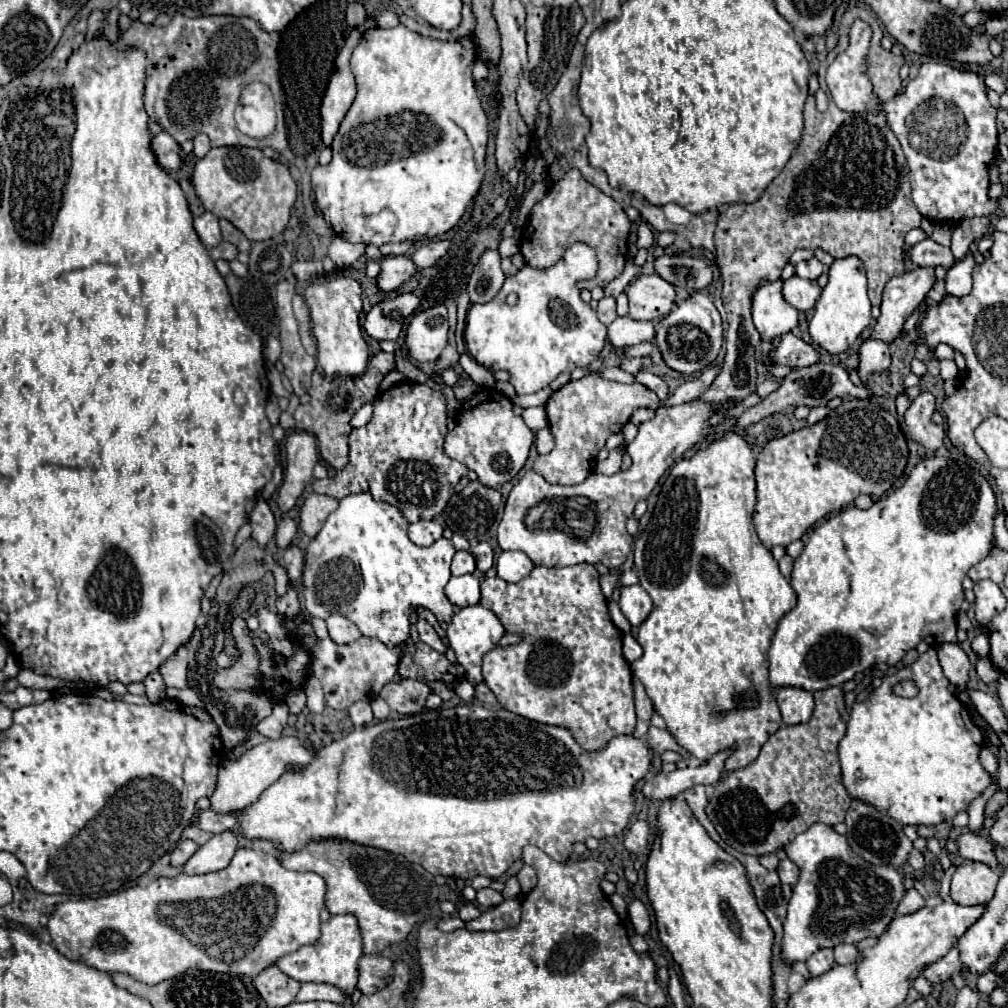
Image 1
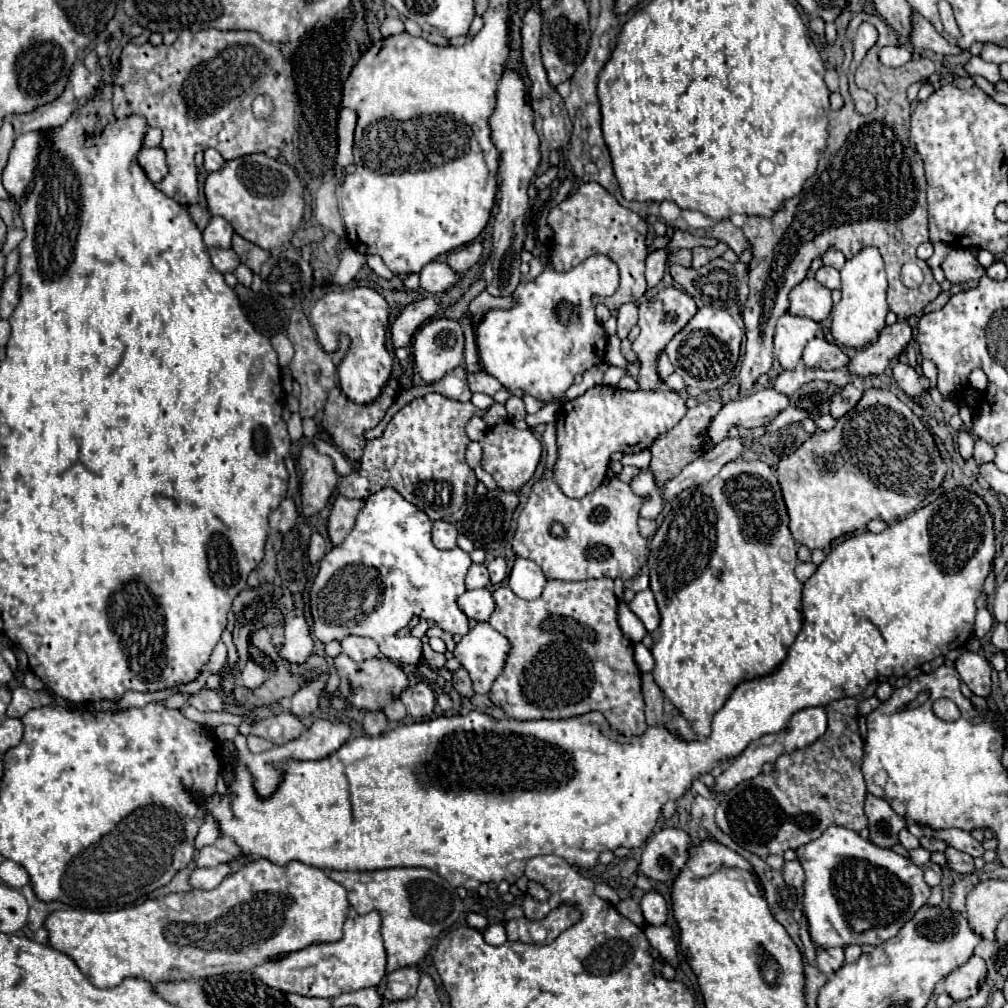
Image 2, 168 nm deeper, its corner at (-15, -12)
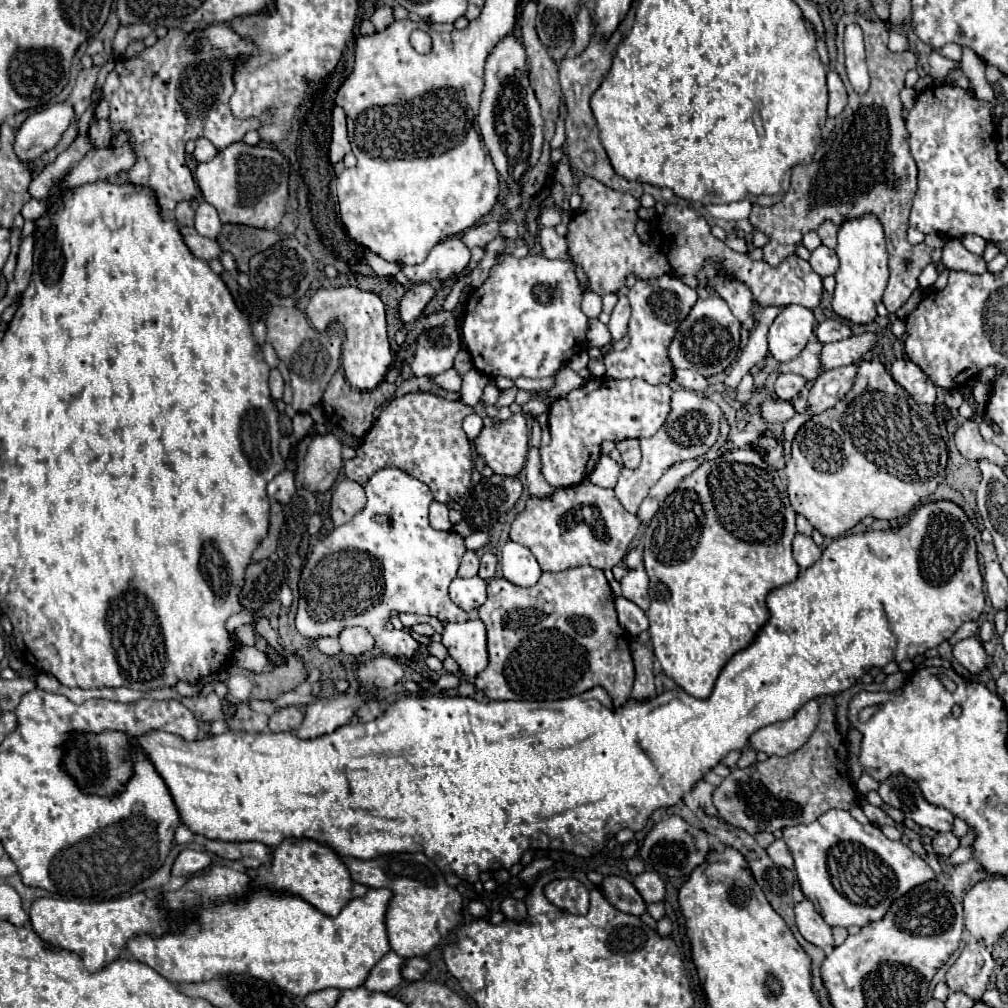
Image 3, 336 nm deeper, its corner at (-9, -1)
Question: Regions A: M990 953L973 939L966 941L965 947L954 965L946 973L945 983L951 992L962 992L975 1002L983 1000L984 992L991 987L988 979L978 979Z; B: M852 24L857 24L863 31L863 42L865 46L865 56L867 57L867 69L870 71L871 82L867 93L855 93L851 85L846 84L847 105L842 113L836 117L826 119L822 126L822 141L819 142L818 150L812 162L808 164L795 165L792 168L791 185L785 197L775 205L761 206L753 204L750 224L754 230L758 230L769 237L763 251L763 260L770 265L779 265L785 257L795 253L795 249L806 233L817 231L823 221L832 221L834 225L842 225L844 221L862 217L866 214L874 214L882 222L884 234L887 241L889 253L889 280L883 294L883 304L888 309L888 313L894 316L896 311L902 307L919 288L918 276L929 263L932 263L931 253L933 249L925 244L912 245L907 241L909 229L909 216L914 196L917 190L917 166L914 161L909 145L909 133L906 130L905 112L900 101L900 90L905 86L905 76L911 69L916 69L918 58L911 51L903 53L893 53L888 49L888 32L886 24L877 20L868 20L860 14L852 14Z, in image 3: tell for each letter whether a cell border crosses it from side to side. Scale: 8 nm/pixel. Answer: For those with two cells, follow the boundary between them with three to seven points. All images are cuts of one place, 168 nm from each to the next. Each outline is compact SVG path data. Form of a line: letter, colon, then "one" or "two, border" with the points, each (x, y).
A: one
B: one

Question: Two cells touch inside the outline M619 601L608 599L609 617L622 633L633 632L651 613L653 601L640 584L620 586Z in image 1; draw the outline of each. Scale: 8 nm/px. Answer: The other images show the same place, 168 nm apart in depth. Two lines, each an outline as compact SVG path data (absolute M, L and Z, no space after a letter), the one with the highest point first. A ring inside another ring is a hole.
M640 584L632 586L620 586L619 609L625 615L631 627L637 629L651 613L653 601L649 593Z
M608 599L607 601L609 617L613 624L621 630L622 633L630 633L633 632L634 628L631 627L631 623L627 621L625 615L621 613L621 609L619 609L619 603L615 600Z

